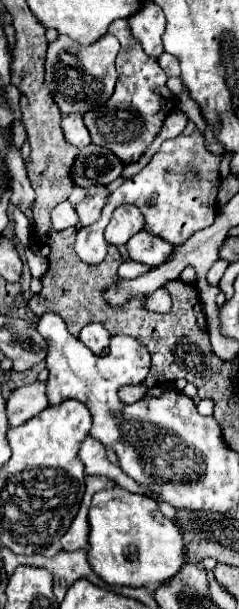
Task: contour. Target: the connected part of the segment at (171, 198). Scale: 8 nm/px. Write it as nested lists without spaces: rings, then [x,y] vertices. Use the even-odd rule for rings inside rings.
[[[196,128],[190,136],[176,136],[166,140],[162,148],[152,156],[144,170],[128,178],[120,188],[116,188],[108,200],[108,206],[102,210],[98,222],[78,230],[74,250],[78,258],[86,264],[100,264],[107,254],[108,243],[105,230],[112,218],[112,212],[120,204],[136,204],[146,218],[146,228],[156,236],[172,242],[174,246],[184,244],[194,232],[212,226],[216,216],[216,196],[220,192],[220,154],[212,154],[204,144],[204,134]]]

